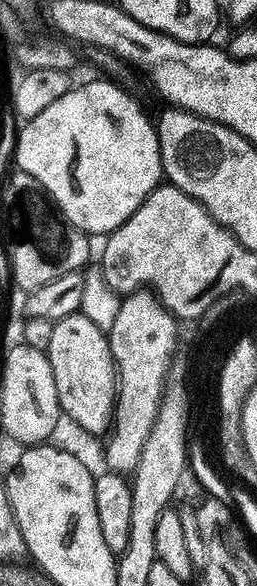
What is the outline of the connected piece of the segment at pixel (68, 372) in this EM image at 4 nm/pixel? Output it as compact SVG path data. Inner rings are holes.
M70 315L54 323L48 358L63 412L77 412L77 407L82 403L82 411L86 415L105 413L106 399L115 398L118 386L118 369L107 332L101 331L86 315Z

